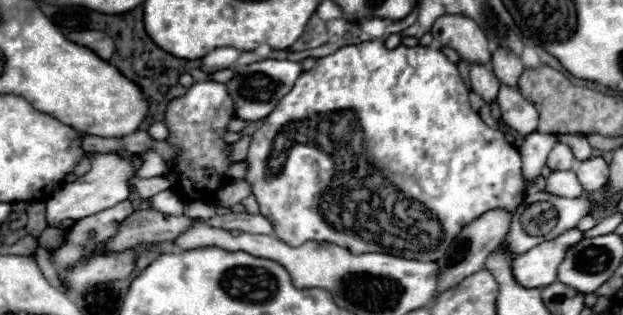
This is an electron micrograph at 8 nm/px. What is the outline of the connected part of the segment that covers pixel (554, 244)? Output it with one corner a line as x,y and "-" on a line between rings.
572,228
516,256
512,262
514,278
526,288
544,288
552,284
556,280
558,266
566,258
568,248
576,246
582,238
584,234
578,228

